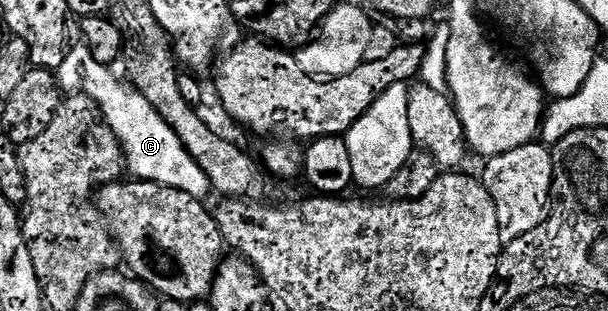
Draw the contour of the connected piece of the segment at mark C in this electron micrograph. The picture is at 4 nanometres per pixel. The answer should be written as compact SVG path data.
M78 58L78 66L74 66L74 70L82 70L82 74L74 74L65 79L65 89L70 92L81 91L97 104L102 117L117 136L126 156L129 173L134 173L131 175L135 179L176 188L180 192L188 192L188 196L193 198L209 199L212 187L208 176L204 174L200 164L192 160L176 132L158 115L156 108L152 108L152 104L148 104L148 100L140 96L138 90L121 77L118 79L113 74L115 71L108 66L103 70L98 70L94 62L86 62L86 66L82 66L82 58Z

